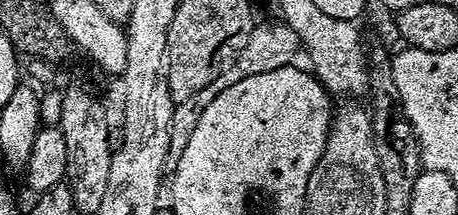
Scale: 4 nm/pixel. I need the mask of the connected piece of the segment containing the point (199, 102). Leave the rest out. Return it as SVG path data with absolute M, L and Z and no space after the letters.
M265 27L254 29L251 33L250 43L245 47L245 51L241 51L241 55L237 55L237 59L233 63L233 67L229 67L229 71L225 71L217 79L213 79L213 83L209 83L209 87L189 95L184 101L178 102L172 108L169 151L165 155L164 170L168 174L175 174L177 163L181 163L181 154L185 152L185 146L189 144L189 135L193 135L193 130L201 119L201 113L205 111L205 107L209 107L209 103L213 103L213 99L217 99L217 95L221 95L221 91L233 87L235 83L241 83L246 77L264 73L265 71L273 71L283 65L289 65L289 47L285 45L285 39L281 38L281 32L267 27L267 35L265 35Z

